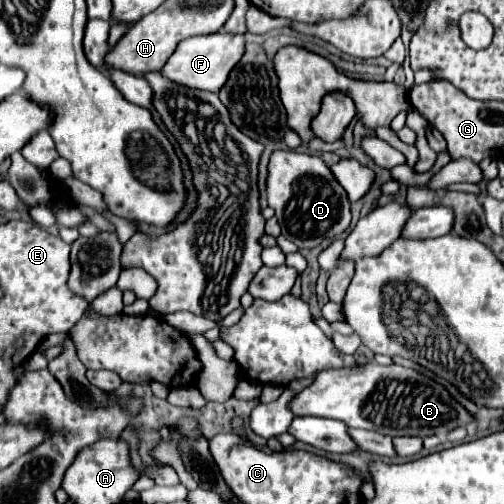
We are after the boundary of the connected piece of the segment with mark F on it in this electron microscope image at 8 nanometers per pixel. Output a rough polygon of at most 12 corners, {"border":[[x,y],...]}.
{"border":[[245,34],[183,40],[161,74],[219,92],[245,54]]}

